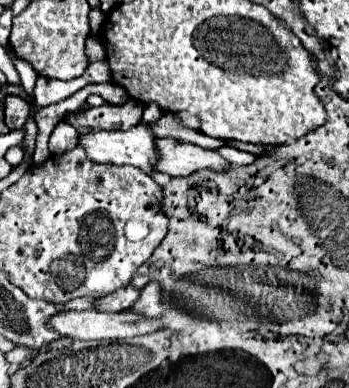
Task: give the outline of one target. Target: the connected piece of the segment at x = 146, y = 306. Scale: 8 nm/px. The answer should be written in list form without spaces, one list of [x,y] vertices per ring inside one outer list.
[[[151,281],[151,283],[147,283],[147,287],[143,287],[141,297],[133,309],[141,311],[141,313],[153,313],[153,311],[159,313],[159,297],[161,297],[161,283]]]

